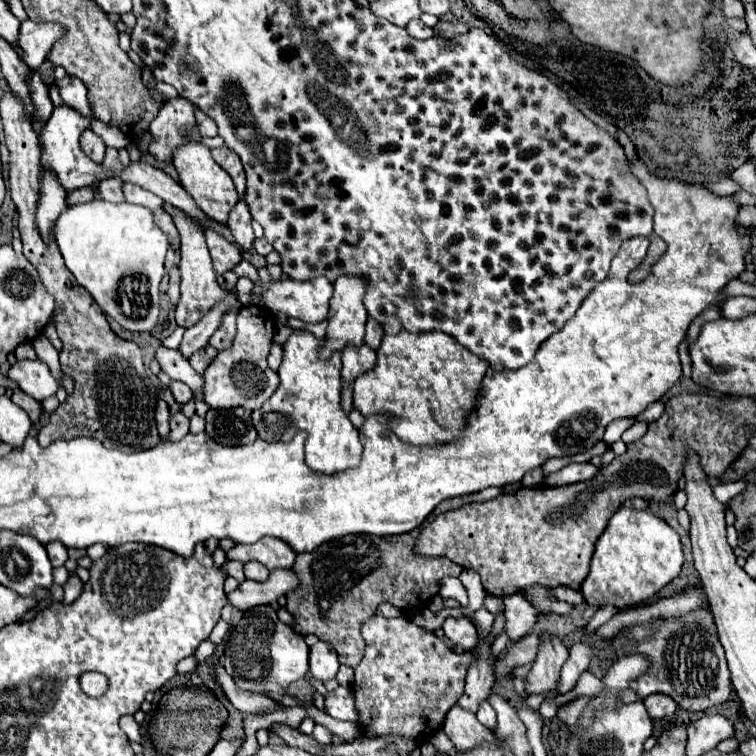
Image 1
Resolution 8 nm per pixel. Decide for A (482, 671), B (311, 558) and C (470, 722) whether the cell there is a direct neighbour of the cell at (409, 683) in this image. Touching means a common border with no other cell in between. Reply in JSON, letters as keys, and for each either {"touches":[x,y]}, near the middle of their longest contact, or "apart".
{"A":{"touches":[466,674]},"B":{"touches":[363,639]},"C":{"touches":[445,715]}}

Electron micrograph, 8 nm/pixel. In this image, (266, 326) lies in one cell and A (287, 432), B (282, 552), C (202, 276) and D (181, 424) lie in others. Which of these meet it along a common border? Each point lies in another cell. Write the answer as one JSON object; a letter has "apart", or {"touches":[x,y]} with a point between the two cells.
{"A":{"touches":[271,394]},"B":"apart","C":"apart","D":"apart"}

